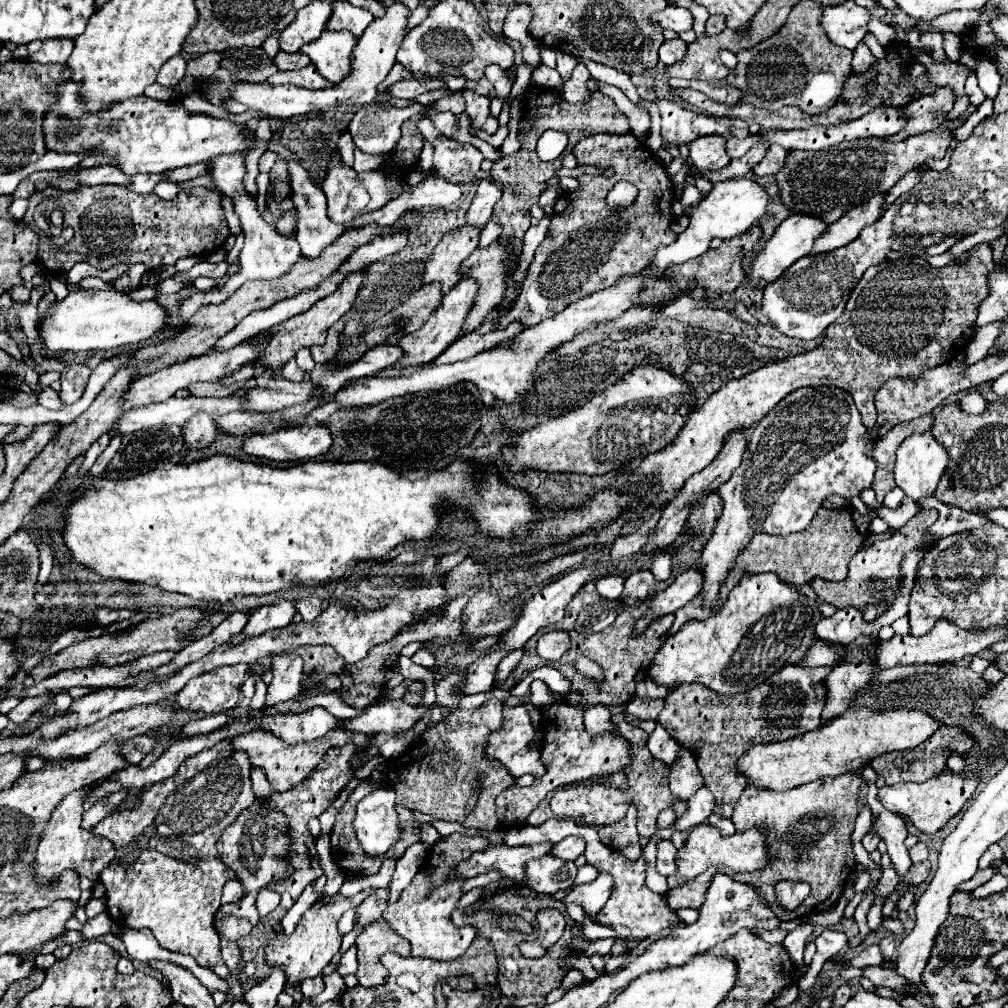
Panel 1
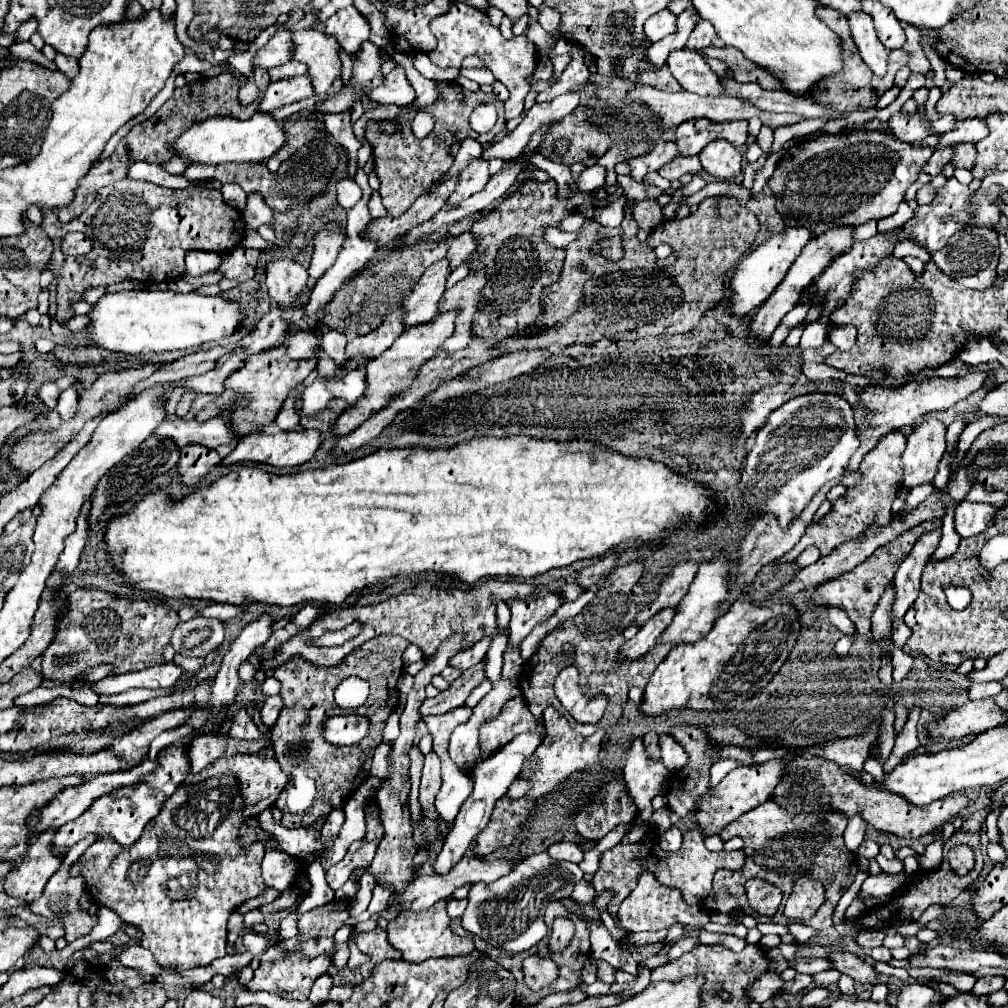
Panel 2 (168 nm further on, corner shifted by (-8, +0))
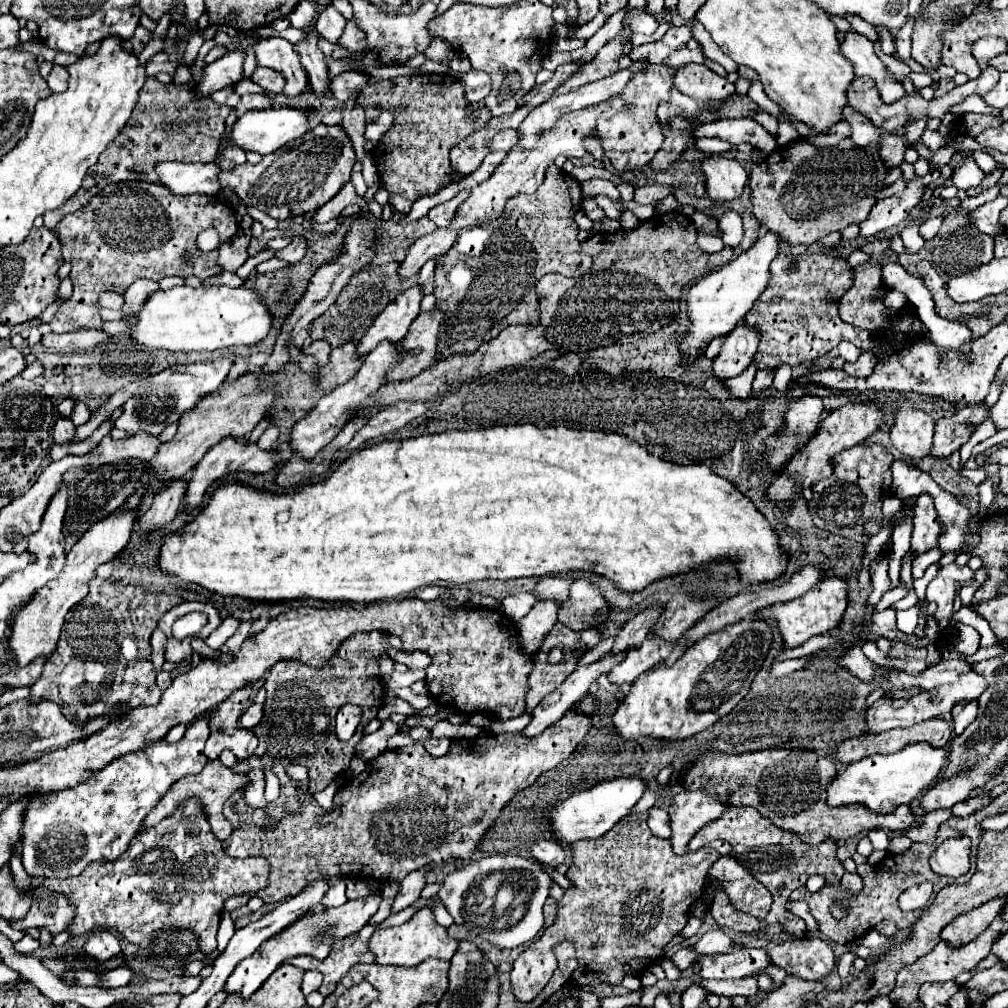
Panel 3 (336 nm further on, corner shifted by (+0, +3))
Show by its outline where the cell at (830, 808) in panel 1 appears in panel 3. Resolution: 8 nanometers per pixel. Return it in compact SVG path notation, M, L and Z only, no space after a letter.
M745 806L745 808L733 808L733 810L725 812L725 814L721 814L721 818L717 818L715 822L709 822L709 826L701 828L701 830L691 838L691 842L689 842L689 850L687 850L687 852L695 852L695 850L703 848L707 842L713 842L713 840L725 840L725 842L729 842L729 844L733 846L733 854L737 856L737 862L741 862L741 866L743 866L745 870L749 870L749 874L753 874L753 878L757 878L757 880L759 880L759 882L761 882L761 884L771 892L771 896L773 896L771 912L767 914L767 918L765 918L765 920L757 920L757 918L751 918L751 916L739 916L739 912L737 912L737 910L733 910L733 906L731 906L731 902L729 902L727 894L725 894L723 890L717 890L715 900L713 900L709 905L709 912L711 912L711 916L715 918L715 922L719 922L719 924L729 922L729 926L723 926L723 928L729 928L729 930L733 930L733 932L753 934L753 932L761 932L767 924L781 924L781 926L783 926L783 930L785 930L789 936L793 936L793 938L803 938L803 936L805 936L805 930L807 930L807 928L805 928L805 922L803 922L801 918L793 916L791 912L787 912L787 910L785 910L785 906L783 906L783 904L787 902L789 894L791 894L795 888L803 886L803 884L807 882L807 878L809 878L809 876L813 876L813 874L821 874L821 876L825 876L825 878L827 878L827 884L839 884L841 876L845 874L843 864L835 858L837 842L833 842L833 840L825 840L821 846L811 848L809 844L801 842L795 834L789 834L789 832L779 830L777 826L773 826L767 818L759 816L759 812L757 812L755 808L747 808L747 806Z

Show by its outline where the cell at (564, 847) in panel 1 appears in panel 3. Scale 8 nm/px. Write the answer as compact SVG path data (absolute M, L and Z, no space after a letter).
M539 840L539 842L535 842L531 846L531 854L533 854L533 858L537 862L549 864L553 868L559 866L559 864L563 864L563 860L565 860L565 850L555 840Z

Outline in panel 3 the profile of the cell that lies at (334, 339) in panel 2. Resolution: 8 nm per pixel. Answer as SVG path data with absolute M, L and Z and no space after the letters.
M311 342L307 348L305 348L305 354L311 354L317 358L317 366L325 366L329 362L329 352L331 352L331 346L327 342Z

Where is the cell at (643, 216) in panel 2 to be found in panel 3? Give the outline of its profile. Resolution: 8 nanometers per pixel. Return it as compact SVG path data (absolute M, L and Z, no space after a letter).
M647 184L641 188L635 188L635 202L639 204L655 204L669 196L671 188L667 184Z

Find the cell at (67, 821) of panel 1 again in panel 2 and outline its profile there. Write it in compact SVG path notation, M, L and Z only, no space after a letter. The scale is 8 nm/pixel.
M39 833L23 863L5 877L5 891L31 903L41 897L45 881L49 881L61 865L63 857L53 857L53 833Z

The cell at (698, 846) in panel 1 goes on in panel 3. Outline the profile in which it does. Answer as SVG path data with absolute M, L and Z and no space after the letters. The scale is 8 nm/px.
M633 814L623 818L615 828L611 828L599 840L581 840L571 844L573 860L567 870L567 878L571 880L571 888L565 890L559 900L559 918L553 926L549 926L543 936L533 942L515 962L511 970L511 986L513 994L521 1002L531 1002L549 982L557 968L557 958L553 954L553 946L561 942L573 942L577 950L578 968L571 974L571 980L580 987L594 979L599 979L609 986L621 984L623 976L641 976L649 964L657 962L663 956L663 948L671 942L675 934L679 934L689 916L689 906L699 900L703 892L703 882L707 870L713 862L719 860L719 854L711 848L701 848L697 852L689 852L683 856L673 854L669 840L661 840L651 834L647 822L647 814Z

